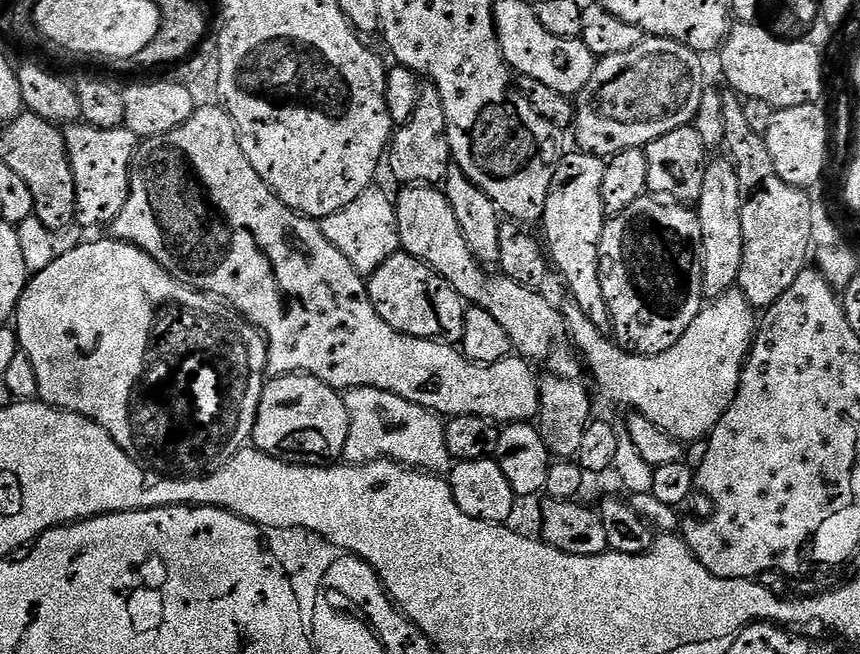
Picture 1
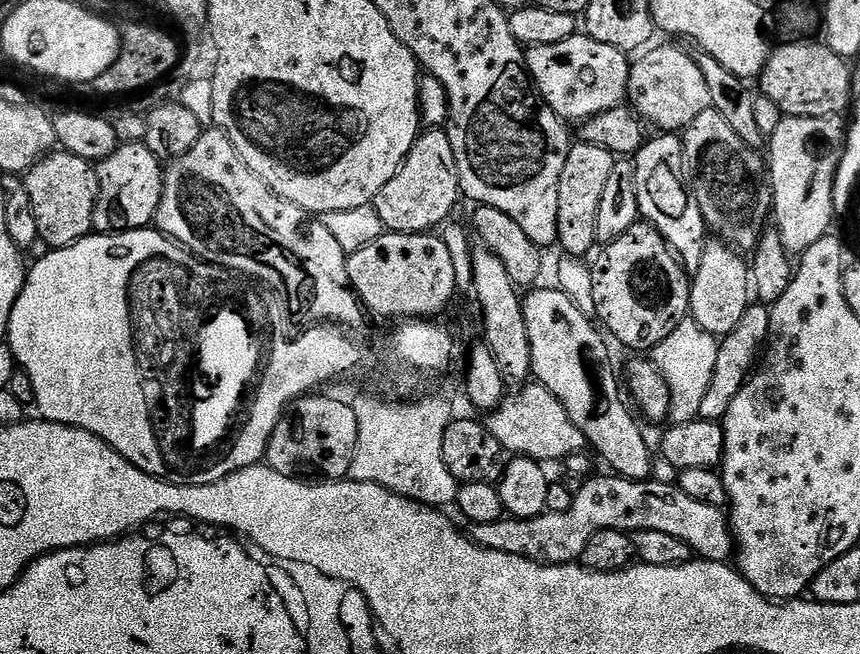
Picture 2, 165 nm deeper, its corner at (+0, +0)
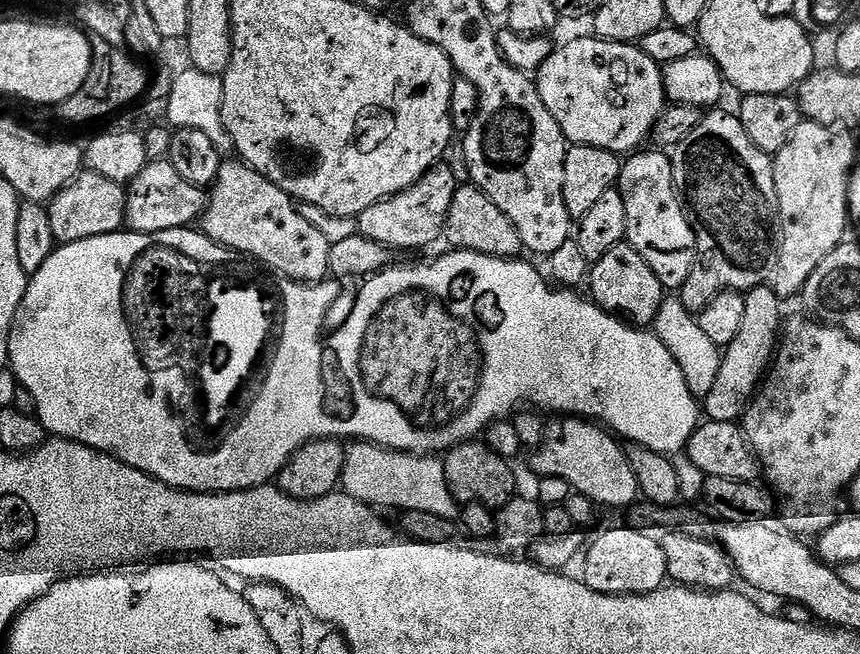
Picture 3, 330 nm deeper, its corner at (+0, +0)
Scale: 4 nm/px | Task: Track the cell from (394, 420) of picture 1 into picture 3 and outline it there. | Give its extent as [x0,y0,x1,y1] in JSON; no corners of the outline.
[340,443,458,521]

